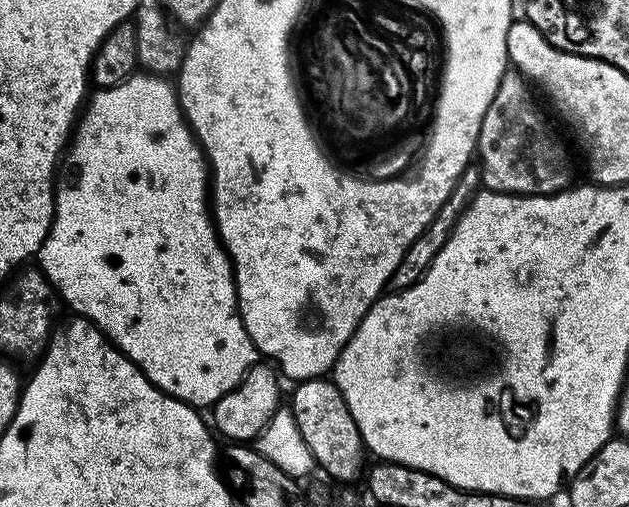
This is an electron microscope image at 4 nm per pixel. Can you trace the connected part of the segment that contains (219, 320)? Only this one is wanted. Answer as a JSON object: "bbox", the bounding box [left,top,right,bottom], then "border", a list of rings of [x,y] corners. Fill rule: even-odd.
{"bbox":[37,71,257,409],"border":[[[136,71],[131,76],[126,77],[120,85],[109,85],[99,87],[90,94],[89,100],[86,102],[85,108],[82,110],[81,116],[73,130],[73,136],[61,157],[61,164],[57,169],[57,180],[55,183],[55,214],[53,215],[53,223],[49,235],[45,239],[45,243],[37,254],[37,265],[42,272],[47,274],[47,281],[51,284],[52,290],[56,294],[63,296],[63,301],[72,309],[72,314],[82,315],[87,320],[92,321],[99,330],[107,336],[107,340],[120,349],[125,356],[130,359],[144,373],[155,386],[167,393],[171,397],[175,397],[179,401],[183,401],[187,405],[194,405],[195,408],[205,409],[215,404],[217,399],[221,399],[221,395],[225,395],[229,391],[233,391],[233,387],[237,387],[237,383],[251,370],[252,365],[257,361],[257,350],[255,345],[249,339],[249,335],[243,326],[243,320],[239,314],[239,301],[235,297],[235,275],[231,271],[231,259],[227,255],[227,250],[223,248],[223,243],[219,239],[218,232],[213,220],[212,210],[209,208],[209,166],[207,164],[207,154],[203,152],[203,148],[199,146],[199,141],[191,132],[191,126],[187,124],[186,117],[183,116],[183,108],[179,105],[179,94],[176,86],[171,85],[166,76],[156,75],[150,71]]]}

